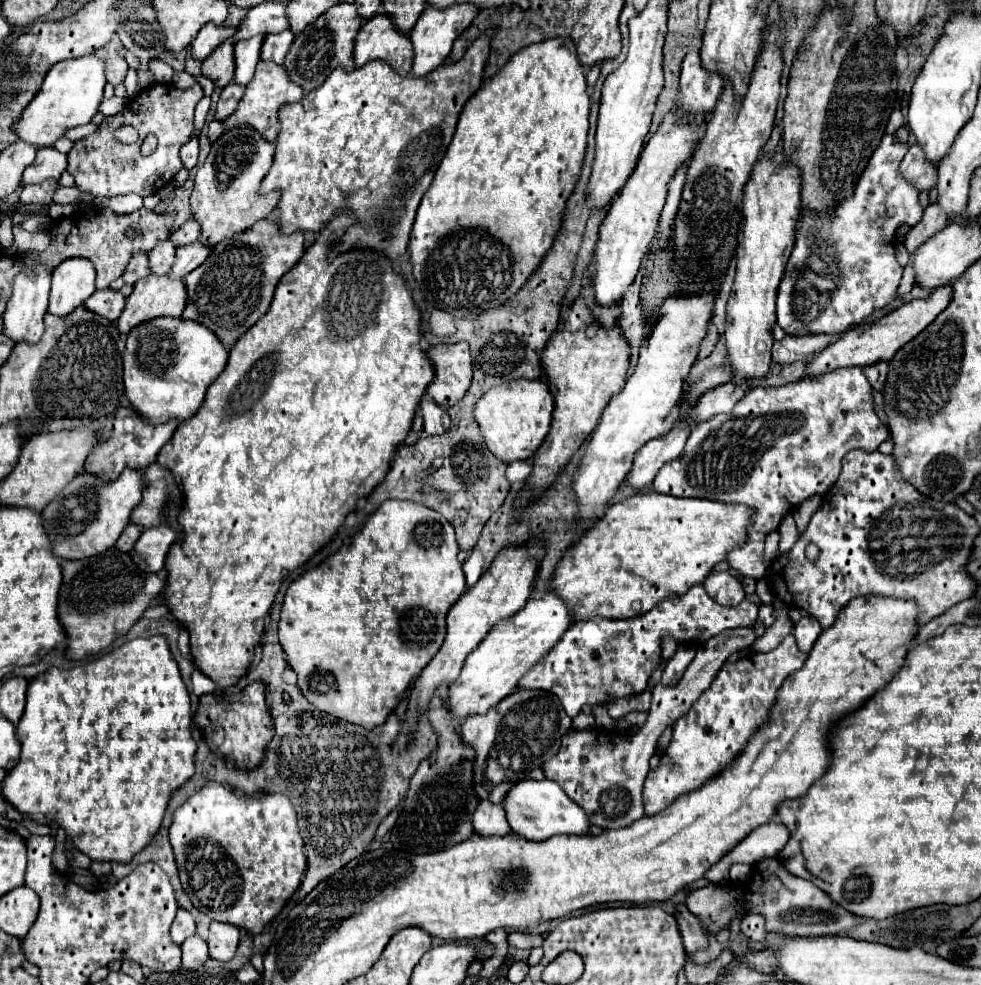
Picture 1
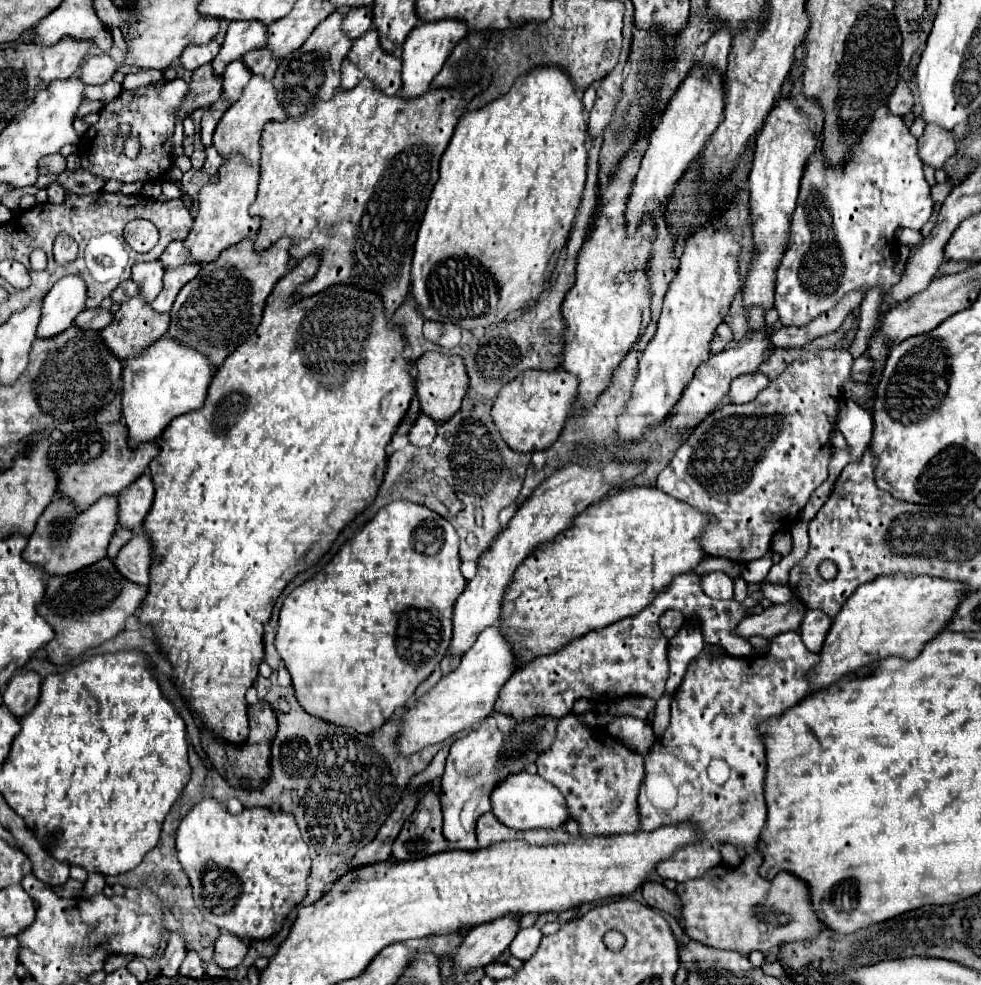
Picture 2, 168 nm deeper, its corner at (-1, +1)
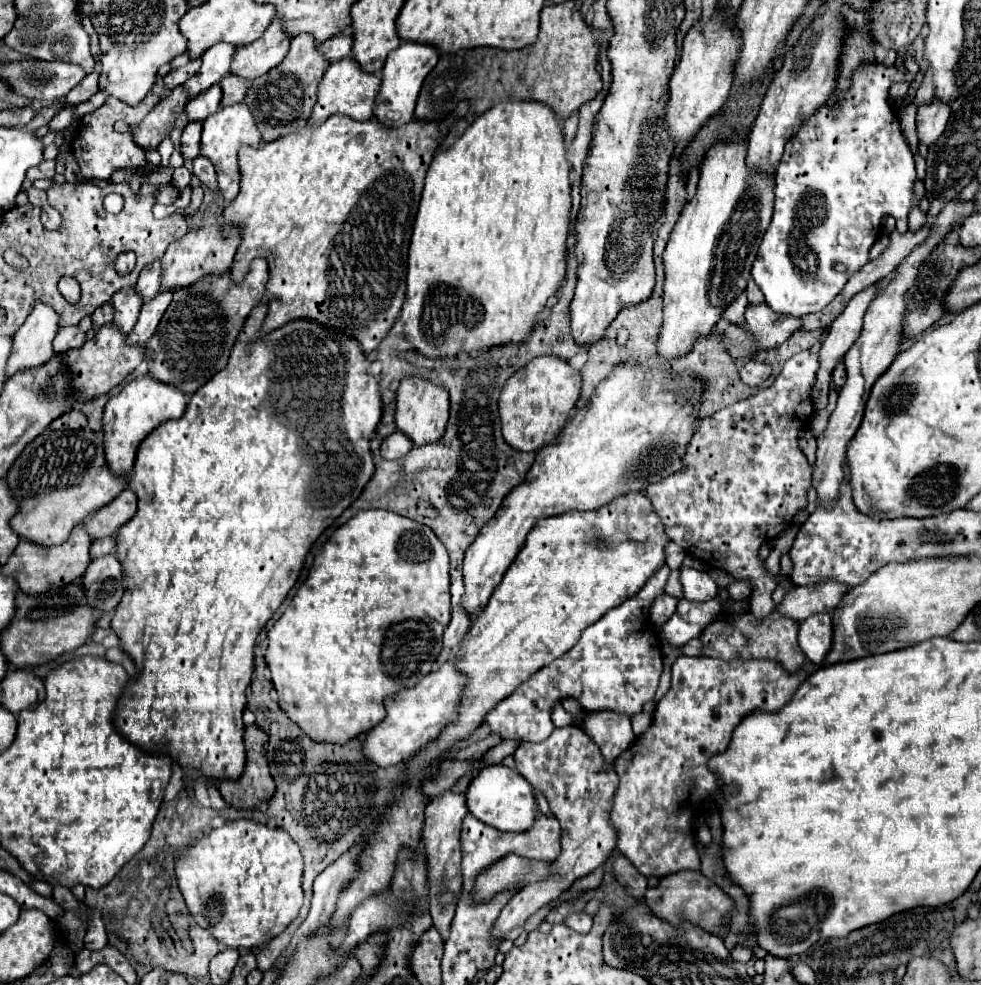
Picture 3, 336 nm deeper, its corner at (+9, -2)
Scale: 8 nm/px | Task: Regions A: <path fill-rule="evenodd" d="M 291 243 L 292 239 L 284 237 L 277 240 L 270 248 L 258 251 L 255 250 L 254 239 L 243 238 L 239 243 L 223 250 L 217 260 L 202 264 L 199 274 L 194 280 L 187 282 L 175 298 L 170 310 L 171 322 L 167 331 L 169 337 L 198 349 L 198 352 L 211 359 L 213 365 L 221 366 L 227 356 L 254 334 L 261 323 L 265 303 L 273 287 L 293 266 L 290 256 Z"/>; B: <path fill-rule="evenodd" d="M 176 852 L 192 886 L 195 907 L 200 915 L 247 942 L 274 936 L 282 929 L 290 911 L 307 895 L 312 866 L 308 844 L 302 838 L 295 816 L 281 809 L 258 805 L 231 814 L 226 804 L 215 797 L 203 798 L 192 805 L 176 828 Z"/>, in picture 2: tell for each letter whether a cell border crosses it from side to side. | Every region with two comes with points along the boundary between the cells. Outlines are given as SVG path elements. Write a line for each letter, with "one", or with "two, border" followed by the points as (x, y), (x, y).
A: one
B: one

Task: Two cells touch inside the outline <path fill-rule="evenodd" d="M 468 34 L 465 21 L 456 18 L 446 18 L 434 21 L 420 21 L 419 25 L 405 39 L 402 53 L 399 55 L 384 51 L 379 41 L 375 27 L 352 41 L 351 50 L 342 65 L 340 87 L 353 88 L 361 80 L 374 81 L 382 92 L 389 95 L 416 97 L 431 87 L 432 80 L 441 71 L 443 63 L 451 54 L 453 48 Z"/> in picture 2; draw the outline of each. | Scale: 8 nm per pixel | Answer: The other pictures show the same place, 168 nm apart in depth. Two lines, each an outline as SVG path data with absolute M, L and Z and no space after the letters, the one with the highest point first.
M446 18L434 21L420 21L419 25L410 32L405 39L402 53L402 81L403 89L400 95L403 97L416 97L431 87L432 80L441 71L443 63L451 54L453 48L468 34L465 21L456 18Z
M371 27L365 34L352 41L351 50L346 59L343 60L340 87L350 89L359 84L361 80L368 79L374 81L382 89L382 92L389 95L400 95L403 89L402 67L401 57L392 52L384 51L381 47L377 30L375 27Z

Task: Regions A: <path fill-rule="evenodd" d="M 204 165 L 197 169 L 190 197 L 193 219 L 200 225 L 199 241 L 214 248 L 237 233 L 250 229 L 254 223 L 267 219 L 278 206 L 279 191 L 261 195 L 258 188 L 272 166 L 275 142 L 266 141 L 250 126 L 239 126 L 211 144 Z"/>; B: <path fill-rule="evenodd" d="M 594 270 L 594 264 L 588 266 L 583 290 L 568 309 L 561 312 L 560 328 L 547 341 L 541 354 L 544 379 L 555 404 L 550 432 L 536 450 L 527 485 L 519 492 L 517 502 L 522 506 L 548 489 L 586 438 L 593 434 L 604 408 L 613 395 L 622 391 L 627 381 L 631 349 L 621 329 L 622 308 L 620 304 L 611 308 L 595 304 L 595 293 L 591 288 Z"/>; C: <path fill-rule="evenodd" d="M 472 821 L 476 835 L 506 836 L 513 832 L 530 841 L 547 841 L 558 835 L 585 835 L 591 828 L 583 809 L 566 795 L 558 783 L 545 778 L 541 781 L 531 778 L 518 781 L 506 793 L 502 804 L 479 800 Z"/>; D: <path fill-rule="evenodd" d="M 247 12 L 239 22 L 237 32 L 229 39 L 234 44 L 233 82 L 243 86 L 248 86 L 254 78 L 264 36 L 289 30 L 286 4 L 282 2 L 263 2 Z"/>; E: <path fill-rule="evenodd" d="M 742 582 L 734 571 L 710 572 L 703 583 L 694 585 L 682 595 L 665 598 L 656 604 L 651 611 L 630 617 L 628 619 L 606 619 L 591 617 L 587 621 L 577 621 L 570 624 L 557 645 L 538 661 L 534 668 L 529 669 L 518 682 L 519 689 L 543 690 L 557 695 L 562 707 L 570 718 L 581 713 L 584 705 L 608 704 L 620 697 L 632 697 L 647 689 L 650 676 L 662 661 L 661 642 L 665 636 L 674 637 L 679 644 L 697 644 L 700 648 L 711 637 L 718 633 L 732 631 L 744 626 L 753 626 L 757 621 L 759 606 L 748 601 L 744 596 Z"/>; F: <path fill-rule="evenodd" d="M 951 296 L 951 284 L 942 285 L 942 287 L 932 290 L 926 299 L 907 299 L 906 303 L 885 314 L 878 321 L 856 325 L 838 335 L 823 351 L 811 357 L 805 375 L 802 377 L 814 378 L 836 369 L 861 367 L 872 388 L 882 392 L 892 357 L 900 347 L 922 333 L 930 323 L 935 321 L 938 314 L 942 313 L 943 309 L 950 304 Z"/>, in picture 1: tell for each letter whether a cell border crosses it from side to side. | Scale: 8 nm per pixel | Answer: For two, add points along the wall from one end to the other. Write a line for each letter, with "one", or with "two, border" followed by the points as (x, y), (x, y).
A: one
B: one
C: two, border (502, 804), (501, 806), (511, 831)
D: two, border (263, 36), (256, 34), (239, 40), (234, 44)
E: two, border (701, 583), (703, 589), (719, 604), (732, 605), (744, 598)
F: two, border (888, 362), (878, 360), (862, 368)

